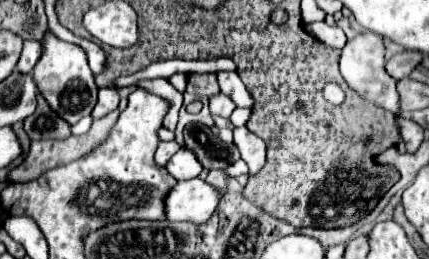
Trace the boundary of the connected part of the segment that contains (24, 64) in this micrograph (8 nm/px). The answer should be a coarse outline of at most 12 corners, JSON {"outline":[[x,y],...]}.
{"outline":[[24,42],[18,68],[24,74],[32,72],[42,56],[42,42]]}

